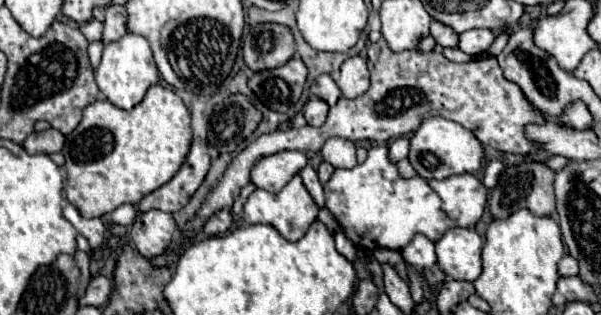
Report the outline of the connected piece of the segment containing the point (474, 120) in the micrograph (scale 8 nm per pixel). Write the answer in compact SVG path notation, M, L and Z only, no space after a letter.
M381 38L375 44L367 46L367 64L371 72L371 88L359 98L339 98L335 106L331 106L327 122L321 128L303 126L299 130L275 130L271 134L259 136L251 142L227 168L223 180L217 188L211 190L209 198L201 204L197 212L197 220L187 224L187 232L183 242L195 236L205 220L219 212L223 206L231 206L233 200L239 196L241 188L249 184L249 170L253 162L261 156L269 156L281 150L303 150L303 152L317 152L323 148L325 140L331 136L341 136L353 142L359 140L375 140L375 142L389 142L403 134L411 134L417 130L421 120L429 116L441 116L461 124L463 128L471 130L481 144L493 146L501 152L513 154L533 154L537 152L535 144L525 138L523 126L529 122L545 122L541 116L523 96L521 88L513 82L503 78L503 72L495 58L475 58L463 64L449 62L443 54L437 52L417 52L417 50L403 50L393 52L387 42Z

